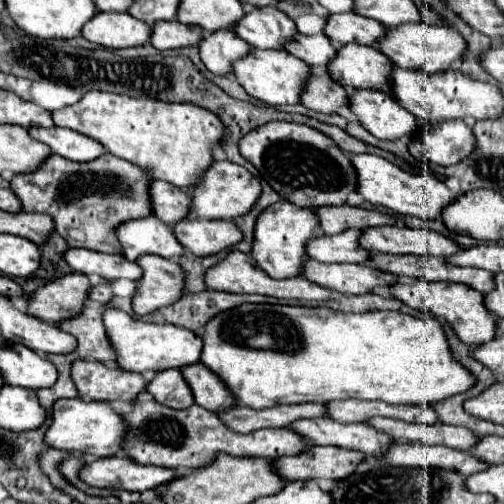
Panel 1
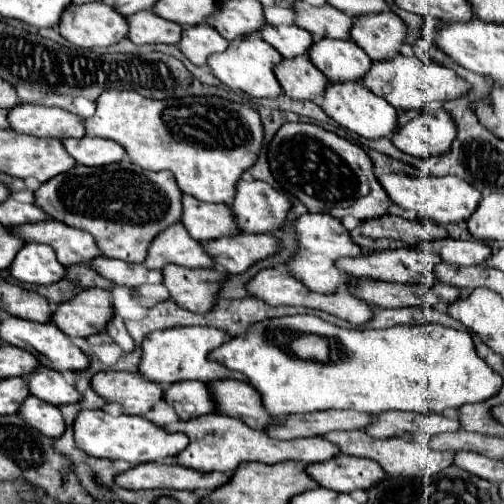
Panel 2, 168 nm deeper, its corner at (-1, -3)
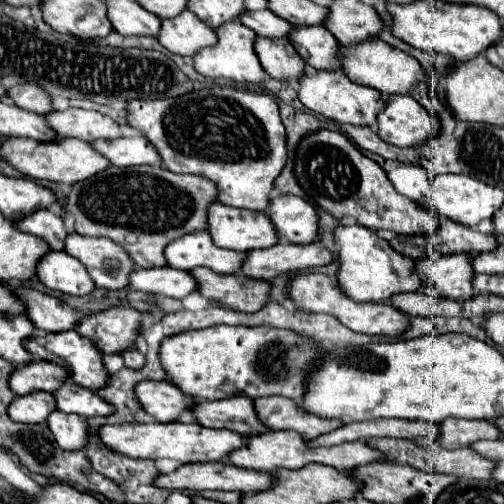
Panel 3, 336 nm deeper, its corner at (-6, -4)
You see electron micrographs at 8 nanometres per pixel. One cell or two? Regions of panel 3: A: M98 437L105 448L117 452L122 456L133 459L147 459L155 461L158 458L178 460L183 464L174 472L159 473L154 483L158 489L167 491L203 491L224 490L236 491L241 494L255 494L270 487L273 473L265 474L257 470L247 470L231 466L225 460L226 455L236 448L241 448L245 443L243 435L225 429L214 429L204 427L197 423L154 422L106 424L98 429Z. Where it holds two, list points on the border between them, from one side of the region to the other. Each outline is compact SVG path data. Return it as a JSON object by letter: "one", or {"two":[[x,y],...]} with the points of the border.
{"A":{"two":[[224,460],[189,462],[183,465]]}}

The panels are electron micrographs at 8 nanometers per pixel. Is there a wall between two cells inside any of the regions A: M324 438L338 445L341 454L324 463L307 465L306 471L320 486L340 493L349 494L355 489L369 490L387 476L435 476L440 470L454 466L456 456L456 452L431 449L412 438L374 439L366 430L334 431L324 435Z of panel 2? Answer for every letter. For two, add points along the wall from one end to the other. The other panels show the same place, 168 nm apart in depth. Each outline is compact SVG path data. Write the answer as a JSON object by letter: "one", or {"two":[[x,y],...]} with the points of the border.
{"A":{"two":[[341,454],[371,458],[388,475]]}}

